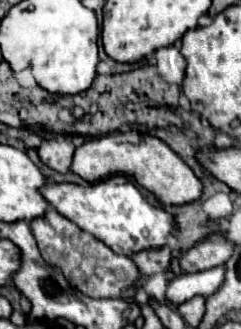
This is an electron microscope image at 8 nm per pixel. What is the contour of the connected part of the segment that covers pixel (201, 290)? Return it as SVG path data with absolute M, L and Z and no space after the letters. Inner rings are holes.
M224 266L194 274L182 274L168 284L166 298L174 304L184 304L194 296L210 296L210 292L214 292L214 288L222 284L222 276L224 276Z

